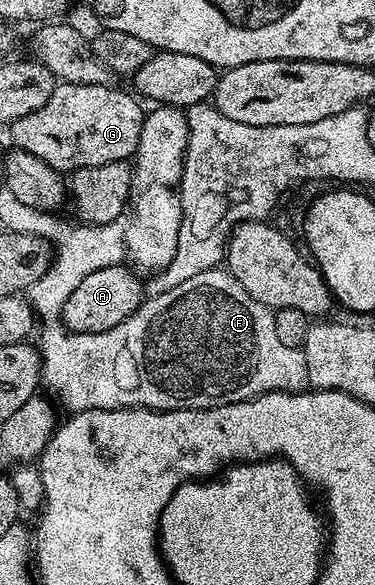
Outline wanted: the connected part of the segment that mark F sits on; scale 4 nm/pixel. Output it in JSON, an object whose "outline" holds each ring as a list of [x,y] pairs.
{"outline":[[[214,269],[212,271],[204,271],[198,273],[195,277],[189,278],[182,283],[174,283],[162,295],[153,295],[142,302],[140,309],[135,313],[131,313],[131,317],[127,317],[127,321],[123,321],[119,325],[115,325],[115,329],[107,329],[103,333],[74,333],[77,339],[65,339],[65,335],[45,335],[45,351],[41,354],[41,374],[43,376],[44,386],[50,387],[55,394],[61,398],[60,406],[66,407],[66,412],[76,413],[79,411],[90,411],[91,409],[123,409],[124,407],[146,407],[152,411],[178,411],[179,409],[211,409],[219,405],[227,405],[228,403],[238,403],[239,401],[247,401],[254,399],[257,395],[262,395],[268,391],[303,391],[306,390],[309,378],[307,377],[307,361],[305,360],[305,352],[300,347],[292,347],[291,345],[283,345],[283,341],[279,341],[279,336],[275,334],[275,317],[270,308],[264,307],[259,301],[255,301],[251,297],[251,293],[247,293],[247,289],[243,289],[243,285],[239,285],[239,281],[234,275],[229,274],[225,269]]]}

